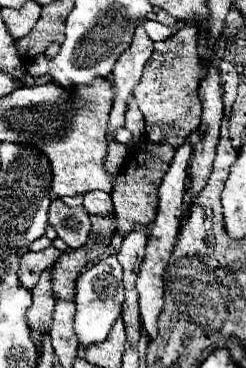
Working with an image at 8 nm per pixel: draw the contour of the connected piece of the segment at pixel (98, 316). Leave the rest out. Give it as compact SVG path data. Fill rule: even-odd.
M111 254L105 260L81 272L81 276L75 282L75 304L77 304L75 332L79 336L81 346L103 342L107 338L111 326L121 316L123 300L125 300L125 290L121 282L121 266L117 262L117 254Z

